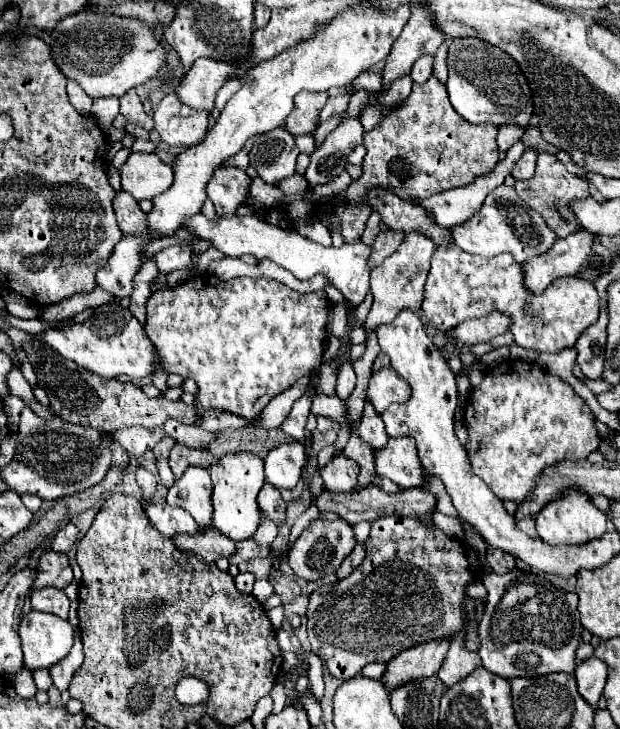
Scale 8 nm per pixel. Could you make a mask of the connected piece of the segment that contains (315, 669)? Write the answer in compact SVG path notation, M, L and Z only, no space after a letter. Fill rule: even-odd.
M314 654L306 658L308 664L308 692L316 698L316 702L324 696L324 676L322 676L322 660Z

